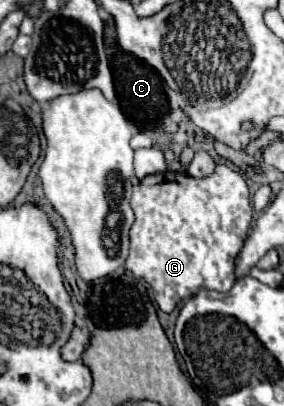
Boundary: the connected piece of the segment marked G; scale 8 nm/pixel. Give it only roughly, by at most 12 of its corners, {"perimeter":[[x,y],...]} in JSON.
{"perimeter":[[218,165],[134,187],[126,269],[172,313],[222,293],[252,221]]}

